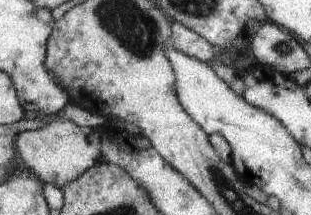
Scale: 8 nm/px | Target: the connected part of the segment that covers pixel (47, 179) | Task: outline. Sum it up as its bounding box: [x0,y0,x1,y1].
[16,120,102,188]

